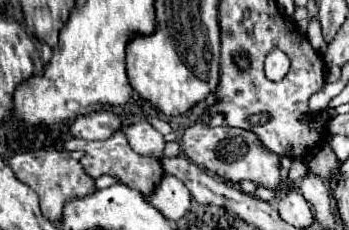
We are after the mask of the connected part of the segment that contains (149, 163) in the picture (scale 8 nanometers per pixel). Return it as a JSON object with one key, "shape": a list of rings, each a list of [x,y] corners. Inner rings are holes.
{"shape":[[[117,129],[109,139],[103,139],[103,141],[85,141],[85,139],[73,137],[73,139],[63,143],[63,149],[65,151],[83,151],[85,153],[79,163],[83,165],[83,169],[85,169],[85,173],[89,177],[97,179],[101,175],[111,175],[117,181],[121,181],[121,183],[125,183],[125,185],[129,185],[133,189],[139,189],[145,195],[149,195],[157,187],[157,183],[161,183],[161,179],[165,175],[165,171],[161,167],[161,159],[151,157],[151,155],[135,153],[129,147],[129,143],[125,139],[125,133],[121,129]]]}

